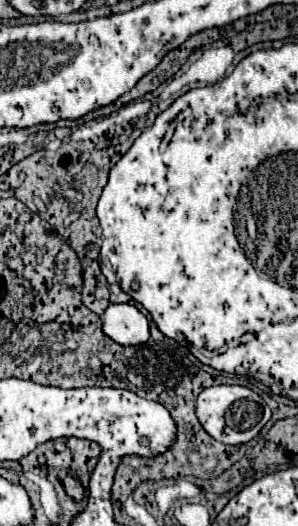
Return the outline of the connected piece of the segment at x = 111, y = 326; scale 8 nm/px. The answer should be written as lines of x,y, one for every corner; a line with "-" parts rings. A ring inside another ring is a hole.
108,305
102,323
104,333
118,345
140,345
150,339
148,319
134,305

